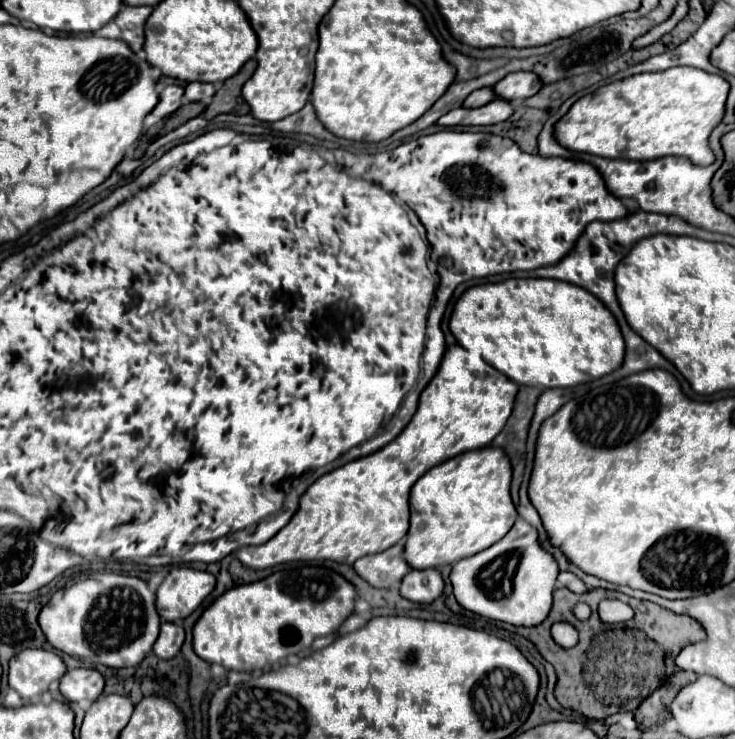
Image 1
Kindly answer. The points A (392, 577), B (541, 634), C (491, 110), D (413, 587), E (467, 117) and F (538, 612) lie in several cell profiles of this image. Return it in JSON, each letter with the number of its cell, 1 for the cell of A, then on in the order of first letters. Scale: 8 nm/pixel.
{"A":1,"B":2,"C":3,"D":4,"E":3,"F":5}

